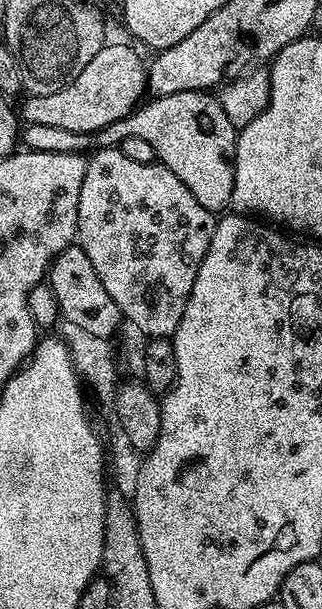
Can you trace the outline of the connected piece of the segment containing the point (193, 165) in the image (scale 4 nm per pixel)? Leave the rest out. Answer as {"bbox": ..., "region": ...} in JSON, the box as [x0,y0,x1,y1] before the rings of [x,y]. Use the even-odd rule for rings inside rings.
{"bbox":[21,90,237,213],"region":[[[202,90],[164,95],[153,101],[156,103],[144,102],[130,115],[118,119],[103,130],[85,135],[47,125],[27,125],[24,131],[22,128],[21,143],[24,148],[33,151],[71,151],[75,155],[83,155],[94,152],[96,148],[122,144],[122,139],[140,139],[145,146],[151,147],[152,153],[156,155],[152,156],[179,178],[181,185],[193,193],[195,200],[206,211],[219,213],[224,210],[223,206],[231,203],[237,131],[223,112],[222,102],[215,100],[214,103],[206,97]]]}

